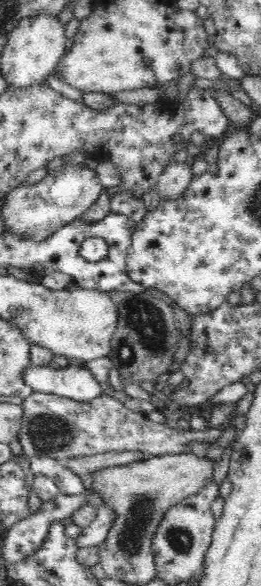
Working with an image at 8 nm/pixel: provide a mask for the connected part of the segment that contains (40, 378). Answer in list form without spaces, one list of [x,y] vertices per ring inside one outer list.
[[[30,364],[26,367],[19,372],[19,379],[34,392],[50,393],[80,403],[93,401],[102,392],[100,383],[87,368],[69,365],[54,370],[49,365],[37,367]]]

